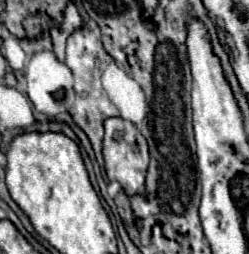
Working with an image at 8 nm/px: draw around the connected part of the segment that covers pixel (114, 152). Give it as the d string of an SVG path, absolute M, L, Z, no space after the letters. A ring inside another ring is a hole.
M108 118L104 122L104 168L110 182L118 182L128 196L136 196L144 188L144 174L148 168L148 146L144 136L136 130L136 126L124 118Z

